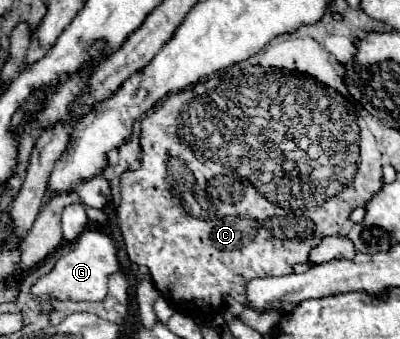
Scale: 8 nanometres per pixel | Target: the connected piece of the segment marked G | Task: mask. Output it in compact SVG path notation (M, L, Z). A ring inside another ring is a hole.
M87 230L77 238L73 250L69 254L61 256L55 262L55 266L51 268L51 272L41 276L31 286L31 296L39 302L47 302L47 300L101 302L107 296L107 278L117 270L119 270L119 262L117 262L115 242L103 232Z

